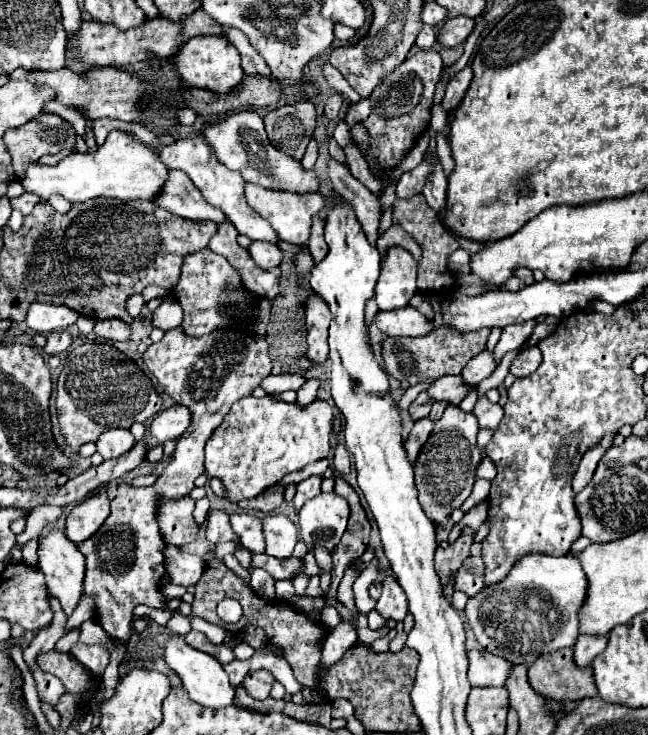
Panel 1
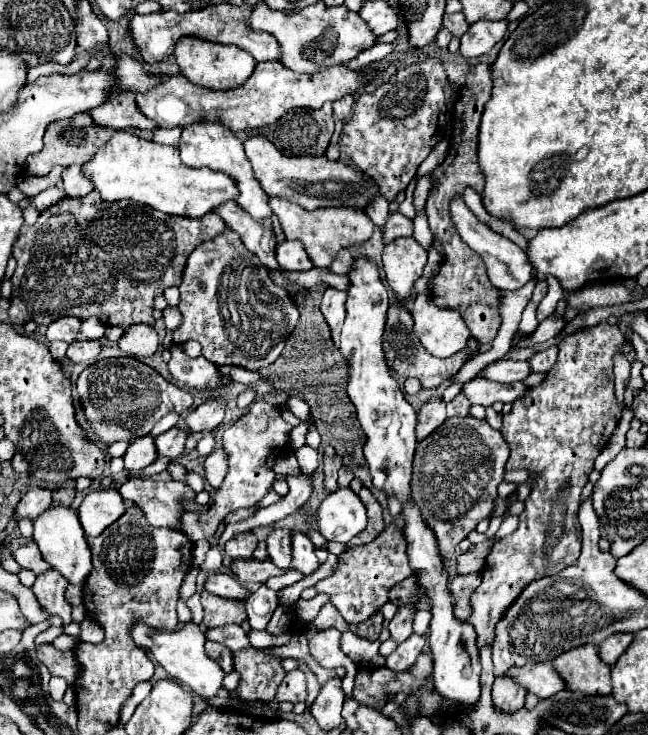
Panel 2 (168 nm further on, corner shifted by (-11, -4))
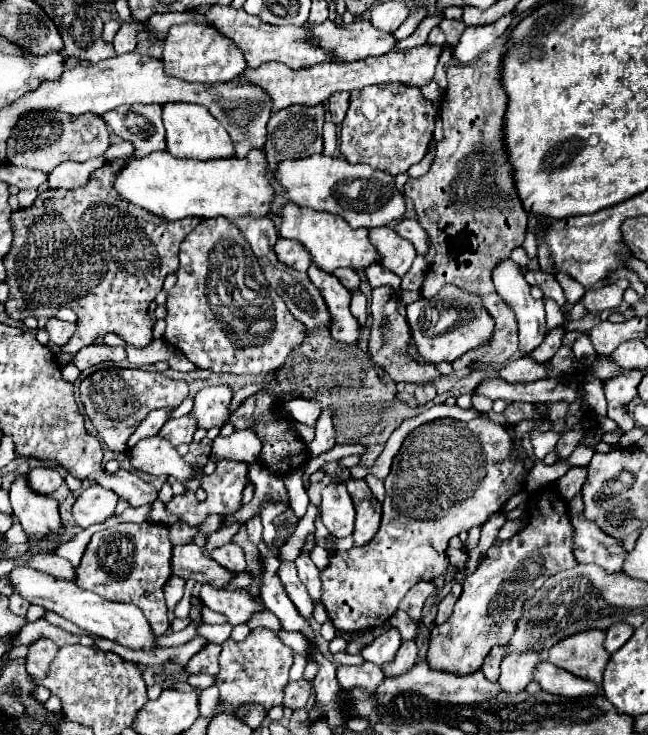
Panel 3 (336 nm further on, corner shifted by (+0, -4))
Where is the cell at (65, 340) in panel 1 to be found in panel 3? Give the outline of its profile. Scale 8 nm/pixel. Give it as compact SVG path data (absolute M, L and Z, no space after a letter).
M92 344L82 348L76 358L74 358L74 366L78 366L80 370L86 370L90 366L96 366L100 362L124 362L126 360L126 350L122 346L108 346L108 344Z

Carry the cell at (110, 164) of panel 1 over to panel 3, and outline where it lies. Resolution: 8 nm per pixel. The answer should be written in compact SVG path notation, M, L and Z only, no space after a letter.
M252 150L240 160L226 158L200 162L174 158L168 152L152 152L142 160L130 158L126 168L122 168L116 178L116 190L128 202L166 220L180 220L186 216L224 216L230 220L232 216L264 218L268 216L274 200L274 186L268 176L266 156L262 150Z

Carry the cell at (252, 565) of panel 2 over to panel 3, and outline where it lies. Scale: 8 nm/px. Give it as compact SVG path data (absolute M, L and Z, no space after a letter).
M184 544L172 548L172 574L184 580L192 578L200 584L210 584L214 588L224 588L234 576L220 564L216 564L210 556L204 556L200 546Z

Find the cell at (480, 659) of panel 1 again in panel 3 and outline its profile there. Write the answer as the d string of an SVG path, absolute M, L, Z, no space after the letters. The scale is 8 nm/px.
M540 662L534 680L540 682L542 690L558 696L596 696L596 692L602 694L598 684L592 684L590 680L572 676L570 672L550 664L550 662Z

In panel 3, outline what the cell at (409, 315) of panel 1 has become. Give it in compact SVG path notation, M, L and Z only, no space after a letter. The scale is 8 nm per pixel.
M444 286L432 300L420 298L412 302L406 312L414 340L418 344L418 352L432 364L454 362L466 352L490 344L492 340L494 322L492 316L488 316L482 300L476 294L468 294L456 286Z

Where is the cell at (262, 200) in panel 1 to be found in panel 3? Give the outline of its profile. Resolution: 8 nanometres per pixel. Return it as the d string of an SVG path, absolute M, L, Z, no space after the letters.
M286 204L282 208L282 226L280 236L298 240L310 254L312 260L326 272L334 272L336 268L352 268L352 270L366 270L372 264L380 264L380 254L376 252L374 244L368 240L366 228L350 228L344 218L334 216L330 212L320 212L312 208L300 208L296 204Z

